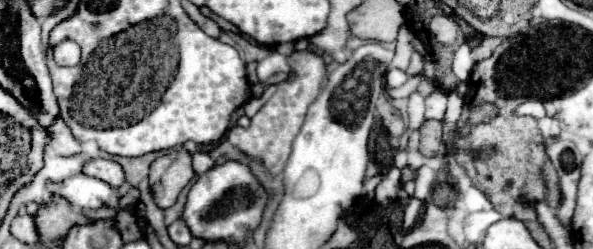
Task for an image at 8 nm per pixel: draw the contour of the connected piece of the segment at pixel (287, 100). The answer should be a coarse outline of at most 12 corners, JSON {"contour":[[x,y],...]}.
{"contour":[[294,52],[292,82],[280,82],[248,128],[228,140],[280,174],[308,106],[324,62]]}

